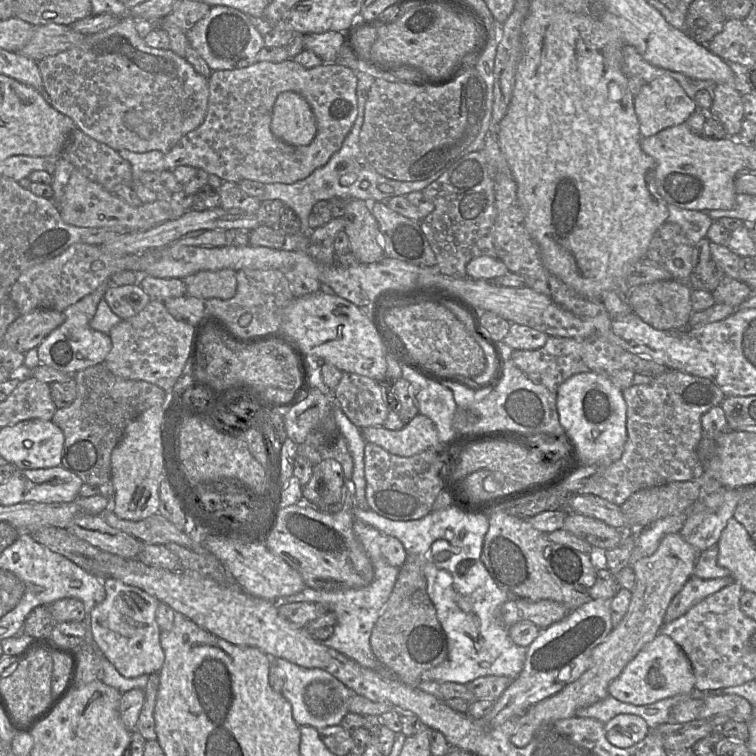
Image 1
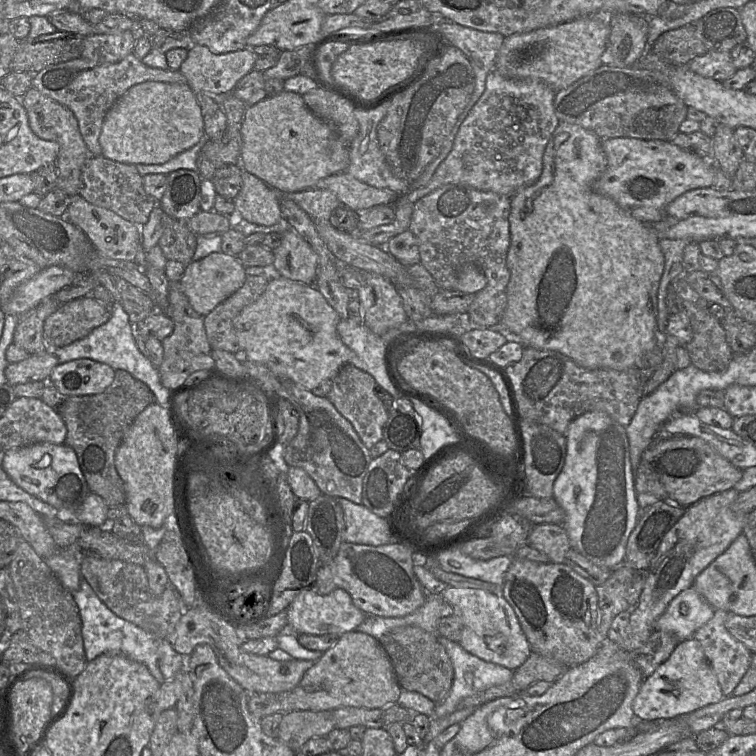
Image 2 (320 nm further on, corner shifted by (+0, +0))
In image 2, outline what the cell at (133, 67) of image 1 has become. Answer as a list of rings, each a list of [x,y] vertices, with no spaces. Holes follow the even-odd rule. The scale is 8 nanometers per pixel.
[[[132,53],[115,63],[97,64],[80,57],[50,65],[34,74],[32,85],[73,112],[87,148],[92,155],[102,156],[99,137],[107,112],[131,87],[148,81],[186,83],[180,70],[149,67]]]

